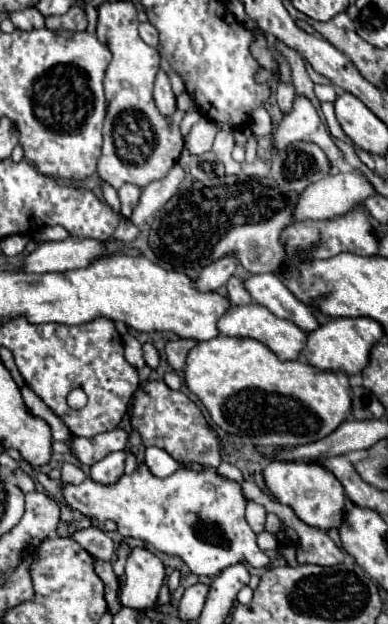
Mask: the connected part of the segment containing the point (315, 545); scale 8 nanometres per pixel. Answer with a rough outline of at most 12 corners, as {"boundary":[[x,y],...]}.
{"boundary":[[241,483],[247,499],[275,513],[299,535],[297,563],[331,567],[343,551],[325,531],[303,523],[291,507]]}

